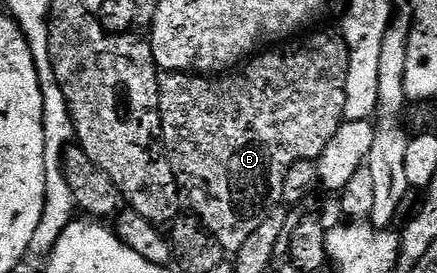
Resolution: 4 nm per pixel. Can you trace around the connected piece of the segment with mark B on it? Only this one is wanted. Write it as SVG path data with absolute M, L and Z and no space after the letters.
M319 31L316 35L306 35L280 42L278 45L248 58L242 64L241 69L220 74L218 77L204 77L199 73L160 74L159 109L163 116L161 133L167 158L170 159L171 168L179 182L179 190L185 196L186 206L187 203L191 206L188 208L203 222L207 232L223 246L224 252L237 253L241 249L241 245L245 245L245 241L249 241L249 237L253 237L253 233L257 233L257 225L261 225L261 221L265 221L265 217L280 206L282 186L285 185L286 174L289 173L290 167L302 159L318 160L325 145L329 145L329 141L333 141L333 135L345 121L346 77L350 67L350 50L347 48L347 42L339 33L326 35L325 32Z

